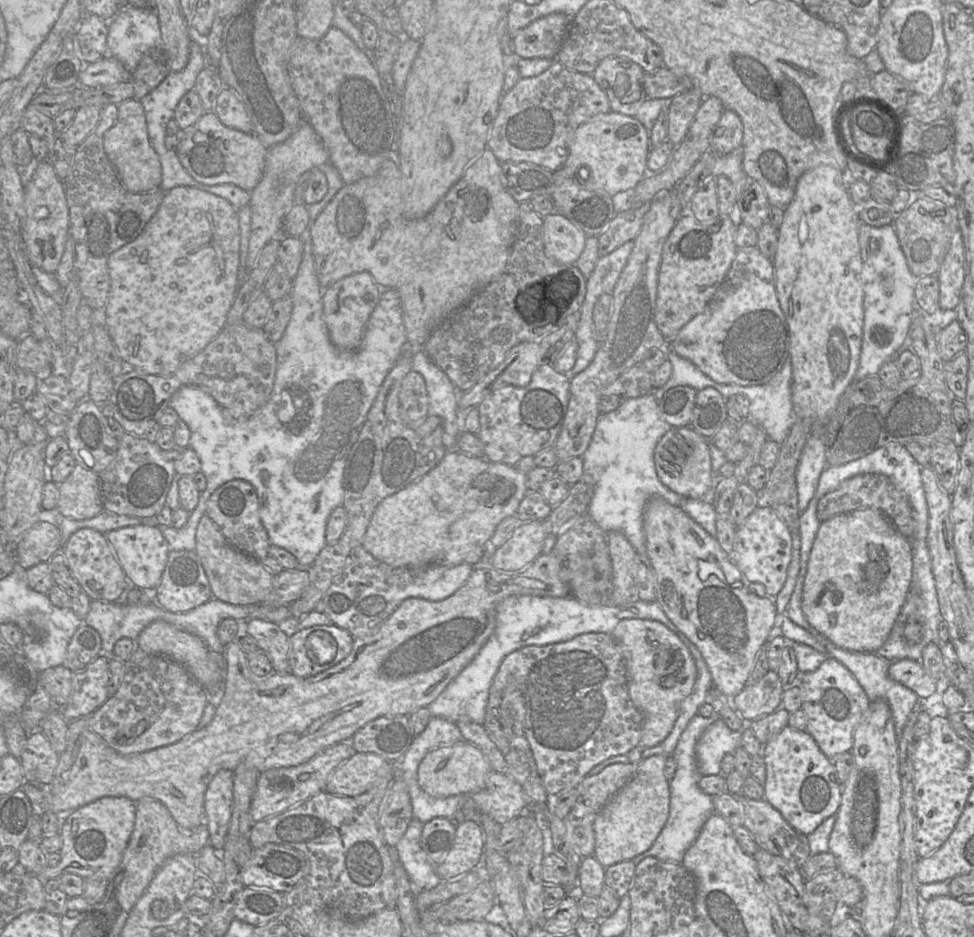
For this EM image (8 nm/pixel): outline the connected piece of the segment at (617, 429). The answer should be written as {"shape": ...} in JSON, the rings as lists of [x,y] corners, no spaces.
{"shape":[[[654,391],[637,398],[624,398],[615,410],[600,413],[592,439],[582,455],[583,474],[591,475],[596,482],[587,513],[604,532],[623,533],[640,554],[647,554],[644,511],[648,501],[655,496],[680,507],[716,538],[717,513],[711,501],[679,495],[666,487],[657,476],[654,450],[661,437],[672,428],[660,415]]]}

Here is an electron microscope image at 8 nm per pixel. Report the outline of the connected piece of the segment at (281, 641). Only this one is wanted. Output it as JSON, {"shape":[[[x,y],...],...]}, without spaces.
{"shape":[[[250,619],[246,632],[269,657],[273,673],[289,673],[289,637],[278,624],[261,619]]]}

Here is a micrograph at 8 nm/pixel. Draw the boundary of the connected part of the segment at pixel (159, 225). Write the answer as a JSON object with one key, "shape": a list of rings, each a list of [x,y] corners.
{"shape":[[[177,186],[165,196],[141,234],[113,252],[108,259],[110,290],[102,311],[117,353],[125,364],[147,374],[172,375],[184,362],[199,354],[226,325],[227,314],[233,304],[239,284],[240,226],[238,210],[225,198],[191,186]]]}

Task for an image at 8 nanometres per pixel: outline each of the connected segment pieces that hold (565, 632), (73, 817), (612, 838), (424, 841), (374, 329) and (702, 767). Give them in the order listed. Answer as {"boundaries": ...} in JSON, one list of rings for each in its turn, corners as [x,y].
{"boundaries":[[[[515,595],[503,599],[496,606],[496,624],[492,635],[479,653],[459,675],[454,678],[440,695],[427,706],[432,717],[443,717],[457,721],[473,721],[483,724],[493,678],[503,661],[510,653],[526,646],[543,646],[565,642],[585,633],[611,634],[623,619],[648,619],[659,621],[671,627],[687,643],[695,646],[666,616],[657,601],[646,602],[640,599],[626,605],[588,605],[575,597],[542,597]]],[[[106,796],[81,806],[73,812],[59,815],[62,818],[60,836],[61,860],[55,867],[45,867],[35,874],[48,881],[63,874],[77,874],[85,879],[108,880],[119,866],[134,828],[136,803],[127,797]]],[[[653,755],[642,759],[632,778],[607,802],[594,820],[595,849],[593,856],[607,868],[632,860],[647,851],[663,829],[670,805],[669,781],[664,776],[669,756]]],[[[436,817],[423,825],[420,845],[435,865],[450,851],[455,832],[456,823],[448,818]]],[[[309,231],[301,238],[304,243],[304,254],[292,283],[292,314],[282,338],[275,344],[277,368],[273,390],[267,402],[250,417],[235,419],[226,413],[211,395],[197,386],[183,386],[169,400],[169,406],[178,413],[180,419],[190,429],[189,447],[198,455],[201,472],[207,480],[207,487],[200,494],[198,505],[190,513],[187,523],[181,528],[174,528],[171,525],[160,525],[156,517],[140,518],[118,515],[106,510],[91,519],[74,520],[57,511],[54,512],[54,518],[61,531],[62,547],[73,533],[82,528],[94,529],[101,534],[106,534],[127,526],[145,524],[155,526],[162,532],[170,551],[195,551],[198,524],[201,517],[206,514],[209,498],[217,488],[225,483],[241,479],[249,482],[256,490],[260,518],[271,545],[285,549],[294,555],[300,568],[308,568],[314,562],[326,545],[328,518],[335,508],[343,504],[343,476],[349,453],[359,437],[369,410],[387,374],[405,350],[407,335],[399,294],[395,289],[390,288],[380,295],[359,347],[352,351],[336,348],[330,340],[324,320],[323,288],[316,274]]],[[[721,719],[709,725],[699,738],[696,761],[701,776],[721,774],[720,763],[726,754],[742,746],[742,731],[731,730]]]]}

